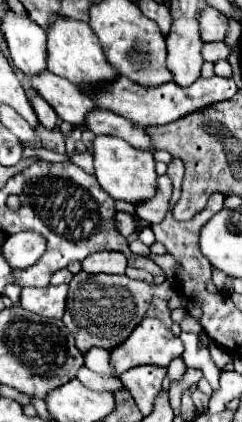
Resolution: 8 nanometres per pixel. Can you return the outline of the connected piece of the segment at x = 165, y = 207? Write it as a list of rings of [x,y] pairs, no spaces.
[[[167,175],[159,177],[159,187],[157,187],[157,195],[149,201],[143,201],[137,205],[137,215],[149,223],[159,223],[163,221],[163,217],[169,211],[169,199],[173,193],[173,185],[171,179]]]

